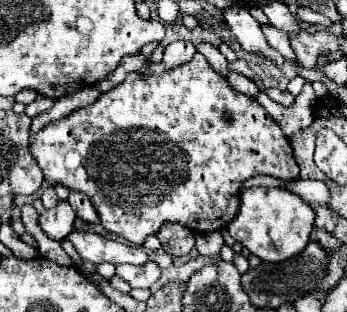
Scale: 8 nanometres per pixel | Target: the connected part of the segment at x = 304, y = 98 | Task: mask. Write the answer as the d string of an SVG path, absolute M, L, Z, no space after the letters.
M307 82L303 86L301 94L295 98L295 104L291 104L291 106L281 106L281 104L273 102L265 92L259 92L257 100L267 110L267 114L279 124L279 128L283 130L283 134L287 138L291 138L297 132L307 130L315 122L315 116L313 116L315 92L311 88L311 82Z

